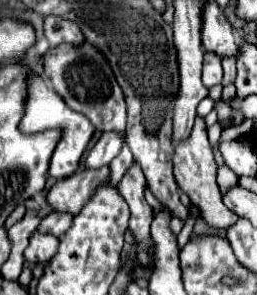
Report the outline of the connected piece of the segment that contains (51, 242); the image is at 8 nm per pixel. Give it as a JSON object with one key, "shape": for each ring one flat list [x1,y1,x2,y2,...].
{"shape":[[34,231,32,233,32,239,24,251,24,257,30,265,42,265,46,261,50,261,56,251,58,251,58,237,50,235,50,233,40,233,40,231]]}

